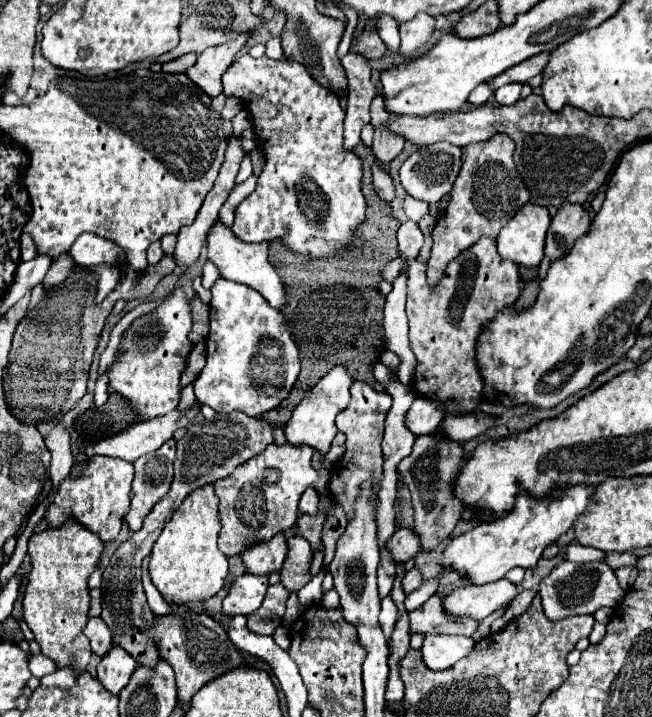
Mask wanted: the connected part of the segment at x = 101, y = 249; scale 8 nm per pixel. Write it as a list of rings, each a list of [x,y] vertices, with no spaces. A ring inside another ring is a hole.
[[[81,234],[69,254],[79,266],[91,266],[99,262],[125,262],[125,252],[117,244],[107,242],[95,234]]]

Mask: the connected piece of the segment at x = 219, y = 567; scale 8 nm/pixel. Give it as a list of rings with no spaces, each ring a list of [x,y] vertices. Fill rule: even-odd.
[[[213,486],[191,492],[165,524],[153,546],[149,572],[153,584],[167,604],[205,602],[223,588],[227,576],[227,556],[217,548],[219,530],[219,500],[213,492]]]

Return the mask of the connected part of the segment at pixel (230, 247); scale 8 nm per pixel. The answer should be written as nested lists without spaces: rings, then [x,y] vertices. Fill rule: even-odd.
[[[217,224],[207,236],[207,248],[209,248],[209,260],[213,260],[217,264],[217,268],[221,270],[221,274],[227,280],[255,288],[277,310],[281,310],[285,306],[285,284],[281,284],[277,270],[269,262],[269,242],[267,244],[255,244],[255,246],[245,244],[233,234],[233,230],[225,228],[223,224]]]

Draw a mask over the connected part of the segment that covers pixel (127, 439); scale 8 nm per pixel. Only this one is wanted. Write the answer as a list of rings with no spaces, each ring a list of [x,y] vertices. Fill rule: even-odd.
[[[197,402],[187,414],[181,414],[177,410],[165,414],[165,416],[157,416],[153,420],[143,420],[143,422],[135,422],[131,424],[127,430],[123,430],[121,434],[117,436],[111,436],[111,438],[105,438],[105,440],[99,440],[95,444],[87,444],[81,452],[81,456],[77,458],[77,462],[81,460],[91,460],[93,456],[113,456],[113,458],[121,458],[121,460],[127,460],[127,462],[135,462],[139,456],[147,454],[147,452],[155,452],[157,448],[161,448],[161,444],[165,444],[165,440],[169,440],[173,436],[173,432],[177,428],[185,428],[201,410],[201,404]]]

